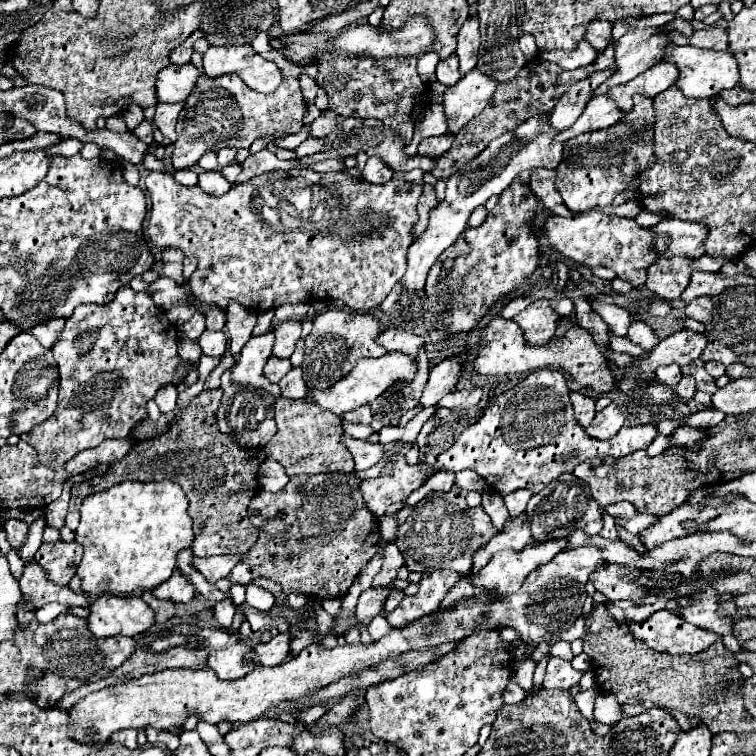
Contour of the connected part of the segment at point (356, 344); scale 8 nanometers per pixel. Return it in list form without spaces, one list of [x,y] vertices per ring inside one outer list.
[[[325,311],[313,319],[311,333],[305,339],[303,355],[303,373],[307,387],[327,389],[333,381],[345,377],[361,357],[379,357],[385,355],[385,347],[379,345],[379,335],[385,329],[383,321],[371,313],[349,313],[349,311]]]

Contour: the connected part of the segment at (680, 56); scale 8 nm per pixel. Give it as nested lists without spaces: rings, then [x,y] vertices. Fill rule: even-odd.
[[[667,45],[663,49],[663,63],[671,63],[677,67],[679,77],[675,81],[675,87],[681,89],[685,97],[713,97],[723,89],[731,89],[739,85],[739,73],[737,63],[733,61],[731,53],[725,51],[713,51],[713,49],[699,49],[699,47],[679,47],[679,45]]]

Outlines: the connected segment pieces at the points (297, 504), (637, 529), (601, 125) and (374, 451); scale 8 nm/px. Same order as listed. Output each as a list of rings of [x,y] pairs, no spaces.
[[[319,473],[319,475],[293,475],[285,489],[277,495],[259,491],[249,503],[249,519],[257,525],[259,539],[241,561],[231,571],[231,583],[249,585],[251,581],[265,577],[283,587],[283,593],[301,593],[313,599],[343,597],[363,565],[377,553],[379,523],[365,509],[361,501],[361,491],[357,489],[361,479],[353,473]]]
[[[639,513],[639,515],[635,515],[633,519],[617,519],[629,533],[641,533],[643,529],[647,529],[649,527],[649,523],[655,523],[655,519],[657,517],[653,517],[653,515],[647,515],[647,513]]]
[[[599,95],[593,97],[585,111],[581,113],[581,117],[565,131],[561,131],[553,143],[567,143],[569,139],[581,135],[581,133],[591,133],[591,131],[599,131],[599,129],[607,129],[613,123],[617,123],[621,117],[621,111],[617,109],[617,105],[613,105],[613,101],[609,101],[607,95]]]
[[[347,433],[341,435],[341,443],[349,449],[349,453],[355,459],[355,471],[363,471],[369,469],[371,465],[375,465],[377,461],[381,461],[383,457],[383,445],[373,445],[369,441],[361,441],[361,439],[353,439]]]

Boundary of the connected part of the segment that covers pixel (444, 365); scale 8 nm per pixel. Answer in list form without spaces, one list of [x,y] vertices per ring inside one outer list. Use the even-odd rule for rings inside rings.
[[[461,357],[459,359],[443,359],[439,365],[435,365],[429,373],[429,381],[423,389],[419,405],[423,409],[435,407],[447,393],[451,393],[459,381],[461,375]]]

